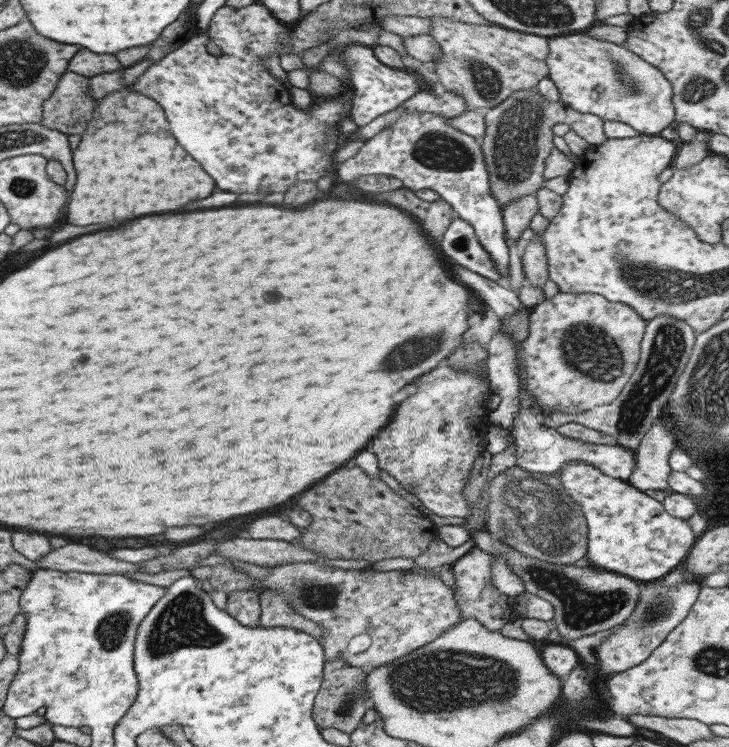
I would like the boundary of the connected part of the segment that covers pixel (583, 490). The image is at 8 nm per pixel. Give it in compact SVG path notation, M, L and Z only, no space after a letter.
M579 461L563 463L555 473L561 488L565 490L567 496L571 496L579 504L583 518L586 520L588 539L584 557L593 569L615 572L637 582L660 579L683 561L697 538L686 520L666 513L660 502L645 495L628 481L607 476L593 465L585 465Z

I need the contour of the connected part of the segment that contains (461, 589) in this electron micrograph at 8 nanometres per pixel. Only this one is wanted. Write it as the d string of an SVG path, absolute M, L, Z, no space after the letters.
M475 546L459 557L450 565L455 579L451 593L453 593L455 605L459 609L458 621L473 617L489 631L499 631L501 626L515 618L516 614L512 613L514 601L509 596L501 594L491 582L491 559L493 559L492 555L486 554Z

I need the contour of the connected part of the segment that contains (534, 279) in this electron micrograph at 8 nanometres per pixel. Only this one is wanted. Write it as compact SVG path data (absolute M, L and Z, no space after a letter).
M533 232L533 239L527 242L521 258L525 283L537 288L542 288L548 279L547 258L540 239L541 232Z

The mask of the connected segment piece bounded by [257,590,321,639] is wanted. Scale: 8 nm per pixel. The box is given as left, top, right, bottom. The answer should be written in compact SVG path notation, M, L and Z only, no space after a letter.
M265 590L260 592L259 604L260 612L259 619L257 619L257 626L263 628L273 628L273 626L283 626L283 628L293 628L301 630L301 632L308 633L309 636L319 639L321 638L321 628L293 612L291 606L285 602L285 596L275 594Z

